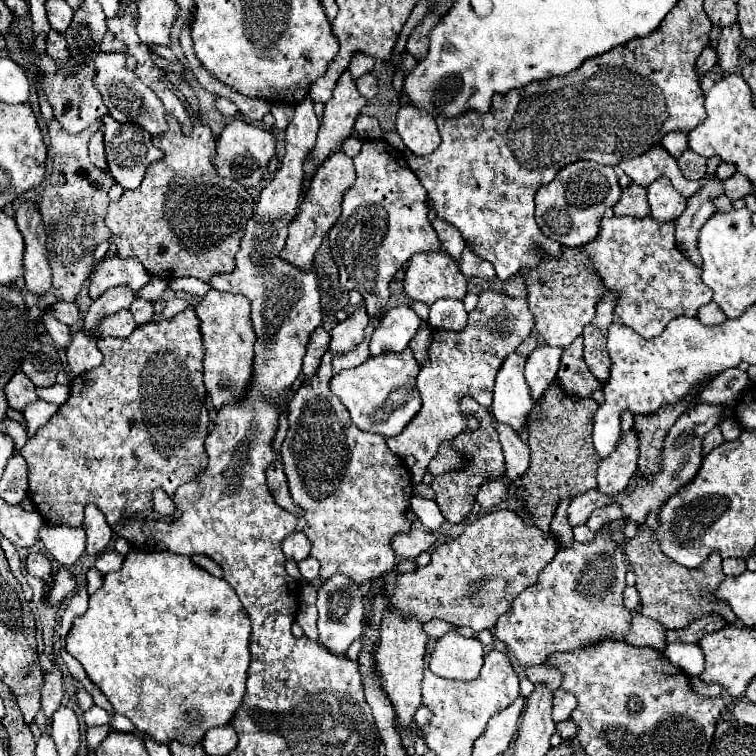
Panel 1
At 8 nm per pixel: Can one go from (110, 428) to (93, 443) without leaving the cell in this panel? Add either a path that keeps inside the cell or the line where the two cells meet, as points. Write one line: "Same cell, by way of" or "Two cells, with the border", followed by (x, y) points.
Same cell, by way of (108, 443)

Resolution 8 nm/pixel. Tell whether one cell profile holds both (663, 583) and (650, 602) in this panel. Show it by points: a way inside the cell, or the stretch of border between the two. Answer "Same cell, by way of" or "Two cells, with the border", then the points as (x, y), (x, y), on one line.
Same cell, by way of (659, 594)

